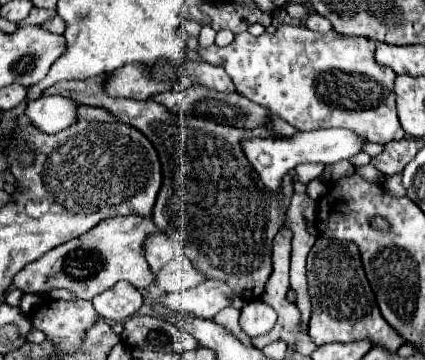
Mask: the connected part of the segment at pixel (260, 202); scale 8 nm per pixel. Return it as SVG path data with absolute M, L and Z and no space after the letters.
M108 76L58 82L44 94L72 96L80 104L104 108L116 120L138 128L156 146L162 162L164 182L152 210L152 220L158 230L172 242L182 244L188 260L204 272L206 278L222 280L234 292L250 294L252 300L258 300L272 274L270 242L282 228L282 210L278 210L278 198L262 186L258 172L242 154L242 142L246 138L274 138L278 134L266 128L230 128L194 116L182 122L154 100L140 102L108 96L104 92L106 78Z

